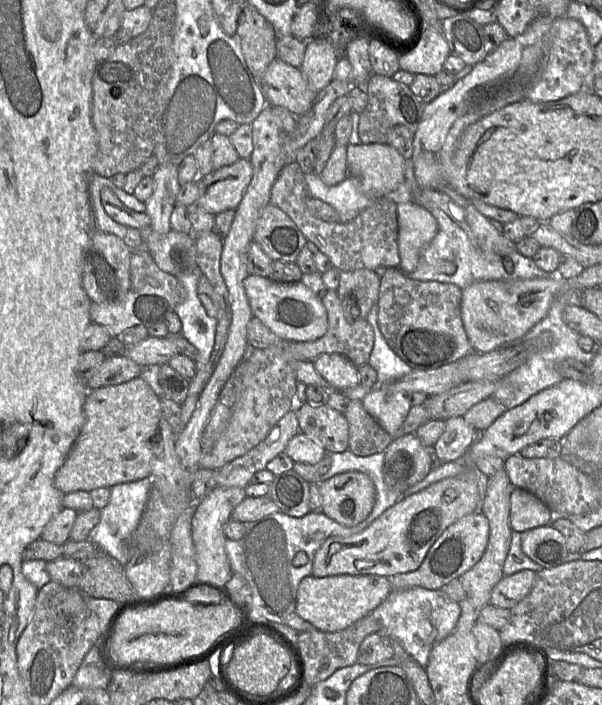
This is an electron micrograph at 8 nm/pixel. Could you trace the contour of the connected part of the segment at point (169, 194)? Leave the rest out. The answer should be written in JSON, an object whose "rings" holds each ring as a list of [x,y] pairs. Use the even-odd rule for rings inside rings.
{"rings":[[[162,164],[153,175],[154,191],[145,202],[151,229],[165,235],[172,230],[171,215],[181,188],[178,178],[179,166]]]}

